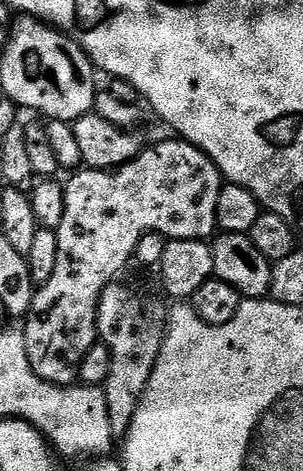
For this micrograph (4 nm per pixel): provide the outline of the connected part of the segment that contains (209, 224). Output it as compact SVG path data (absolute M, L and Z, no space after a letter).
M173 138L174 140L162 140L159 144L143 147L142 153L134 160L129 160L126 164L113 170L78 170L73 173L74 176L70 181L65 181L64 187L64 218L58 227L58 253L56 254L56 270L52 270L52 278L48 278L48 282L37 285L32 298L32 306L30 313L24 317L26 328L21 329L24 338L24 346L28 354L28 362L32 362L32 370L36 370L36 374L40 378L44 378L44 382L52 382L59 386L70 386L78 380L80 374L80 366L84 354L99 339L98 334L98 300L102 296L102 291L106 289L110 283L117 281L118 276L126 268L126 263L134 260L134 251L136 250L136 242L140 242L140 238L144 238L144 234L149 232L158 232L171 240L205 240L209 241L215 235L218 228L218 203L220 202L220 194L224 185L224 177L218 171L218 167L204 155L195 144L190 144L187 140L181 138Z

